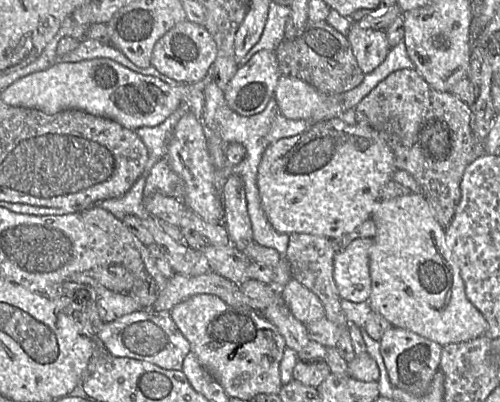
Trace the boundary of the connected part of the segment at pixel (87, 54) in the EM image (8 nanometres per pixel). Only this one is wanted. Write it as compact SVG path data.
M85 39L82 43L79 43L78 47L68 54L57 58L57 62L80 62L85 60L92 60L98 58L111 59L124 67L146 76L153 76L161 79L165 83L171 86L178 86L183 84L182 82L176 82L164 75L162 75L153 66L147 68L140 68L134 65L122 52L112 45L103 45L98 41Z

